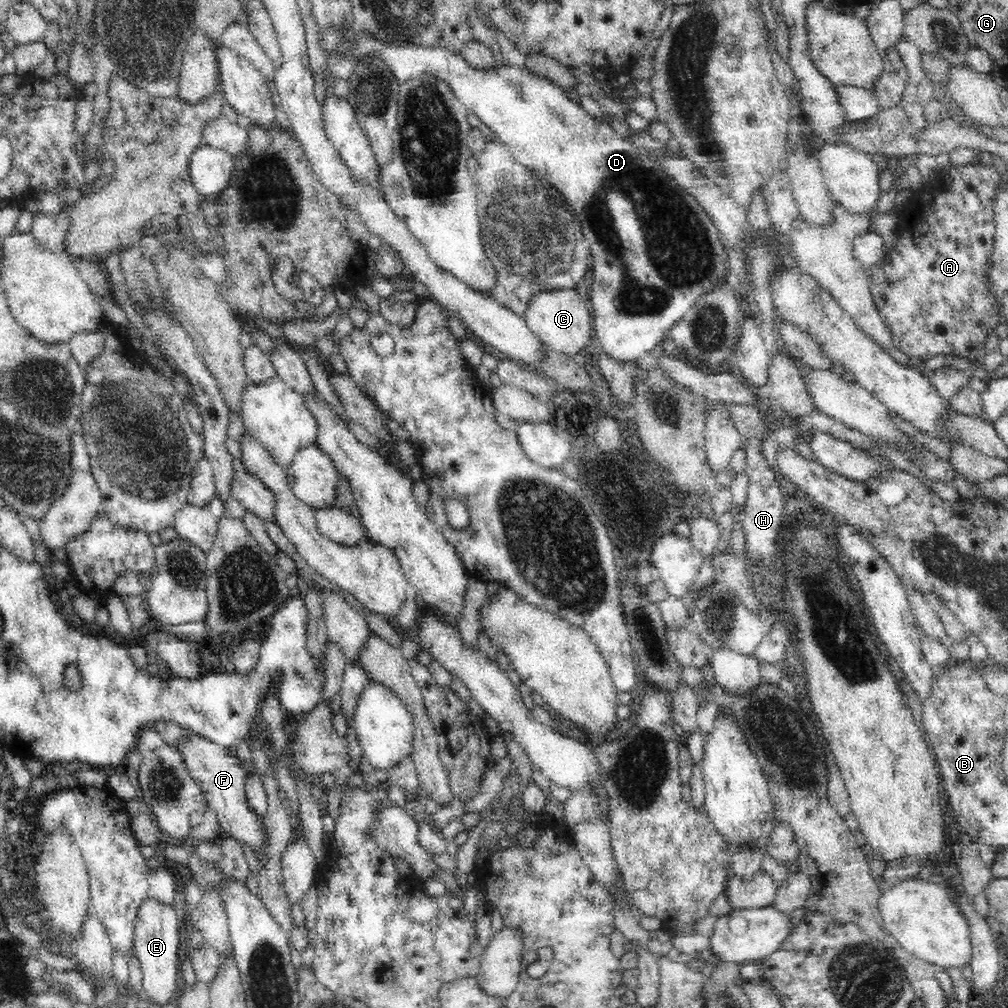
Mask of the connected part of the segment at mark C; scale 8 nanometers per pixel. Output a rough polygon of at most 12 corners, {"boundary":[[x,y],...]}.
{"boundary":[[540,290],[523,316],[552,351],[590,344],[590,312],[576,290]]}

